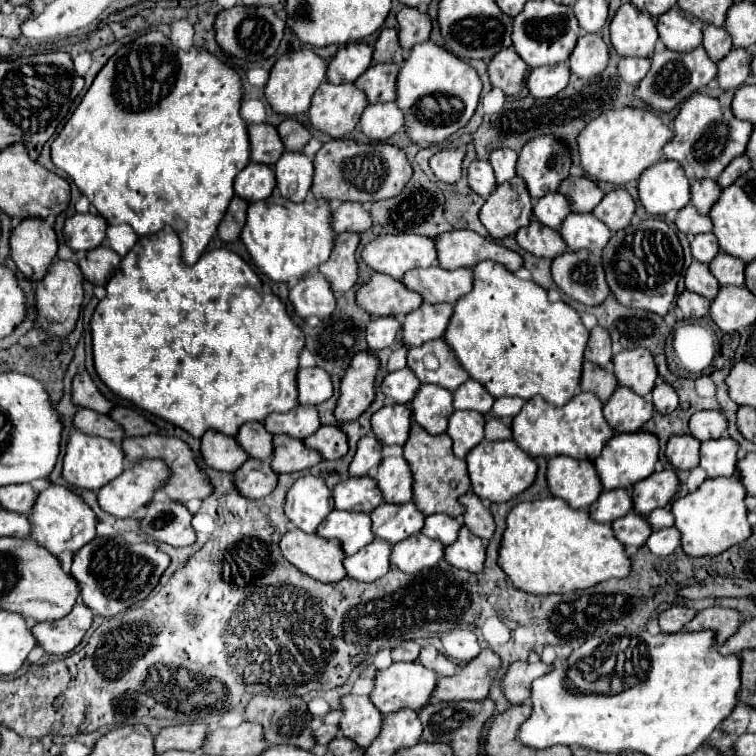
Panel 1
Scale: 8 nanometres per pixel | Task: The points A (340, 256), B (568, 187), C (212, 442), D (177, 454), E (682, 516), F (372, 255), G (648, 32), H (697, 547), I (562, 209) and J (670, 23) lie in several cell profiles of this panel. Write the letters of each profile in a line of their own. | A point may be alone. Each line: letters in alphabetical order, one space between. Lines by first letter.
A
B
C
D
E H
F
G
I
J

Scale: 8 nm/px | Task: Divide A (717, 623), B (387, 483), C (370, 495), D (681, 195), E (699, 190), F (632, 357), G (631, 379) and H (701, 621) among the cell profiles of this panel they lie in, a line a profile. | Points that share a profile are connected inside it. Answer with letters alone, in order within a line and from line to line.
A H
B
C
D
E
F G

